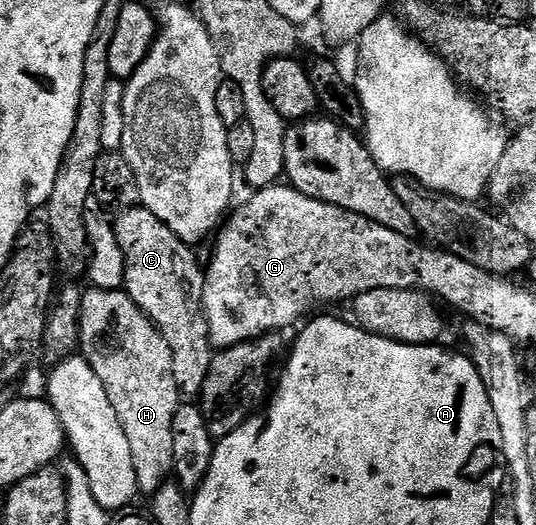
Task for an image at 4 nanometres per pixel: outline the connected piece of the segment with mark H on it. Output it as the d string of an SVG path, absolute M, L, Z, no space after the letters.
M93 287L87 288L82 295L78 344L80 355L92 367L92 371L100 375L100 383L104 383L108 399L112 399L112 407L116 407L116 415L124 427L124 435L128 435L128 443L132 446L132 461L136 463L139 490L143 494L152 495L162 485L167 484L168 478L174 472L172 419L176 419L180 394L176 375L172 371L172 347L168 347L164 335L150 322L149 317L131 299L129 293L122 289Z

